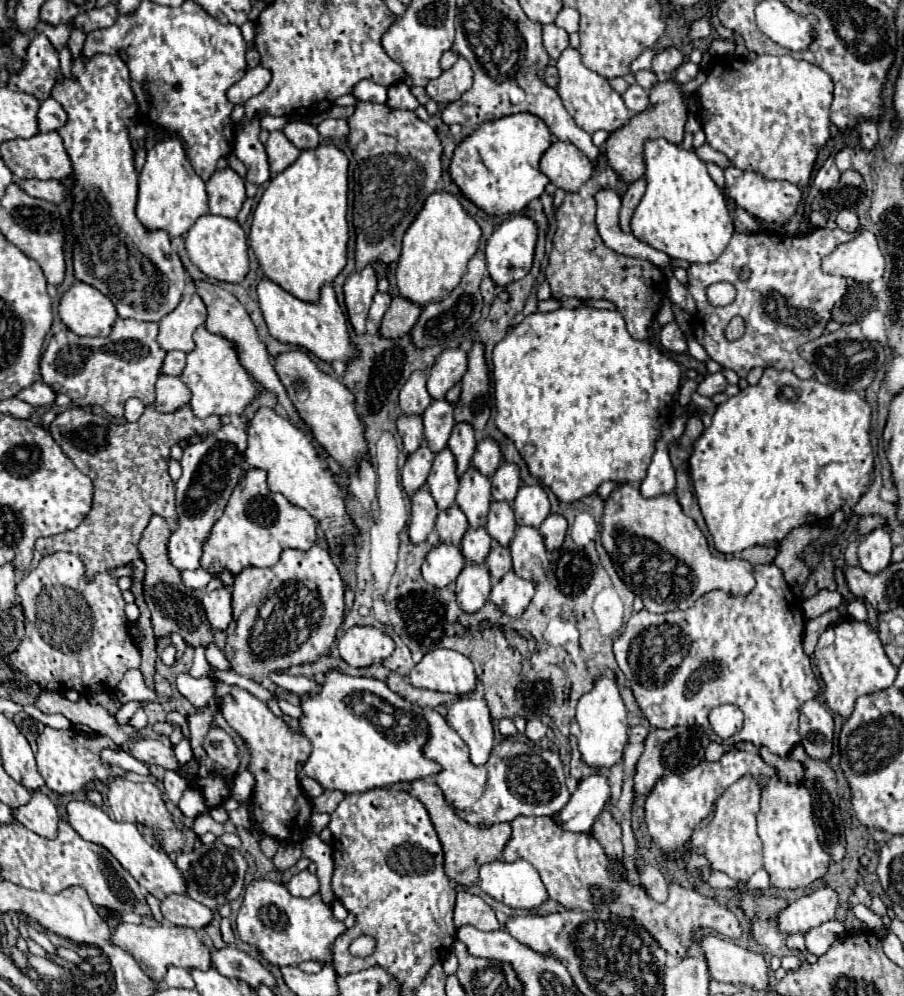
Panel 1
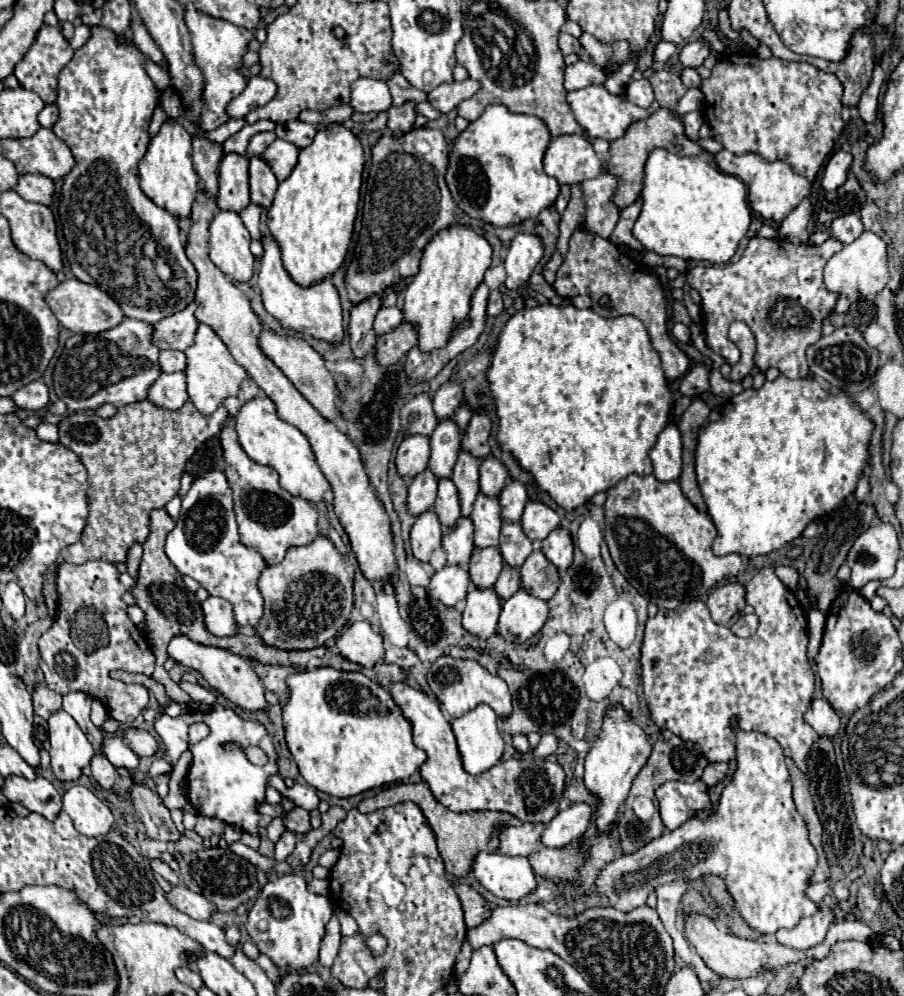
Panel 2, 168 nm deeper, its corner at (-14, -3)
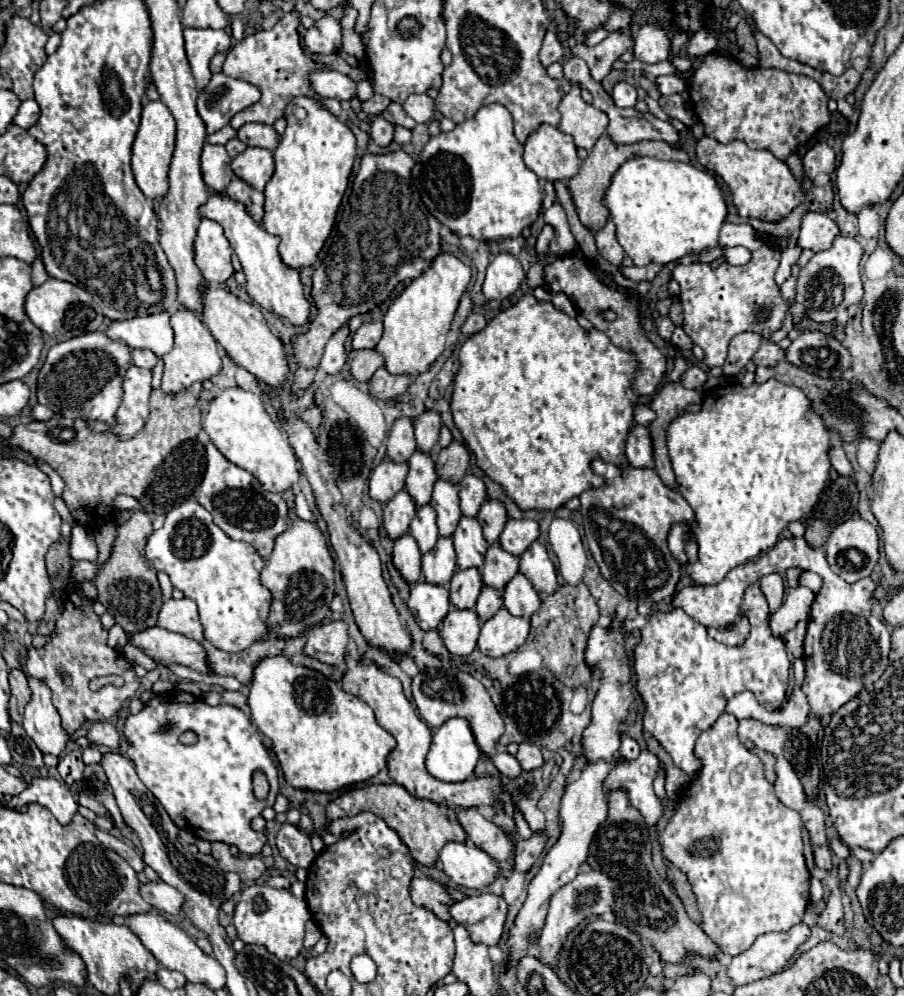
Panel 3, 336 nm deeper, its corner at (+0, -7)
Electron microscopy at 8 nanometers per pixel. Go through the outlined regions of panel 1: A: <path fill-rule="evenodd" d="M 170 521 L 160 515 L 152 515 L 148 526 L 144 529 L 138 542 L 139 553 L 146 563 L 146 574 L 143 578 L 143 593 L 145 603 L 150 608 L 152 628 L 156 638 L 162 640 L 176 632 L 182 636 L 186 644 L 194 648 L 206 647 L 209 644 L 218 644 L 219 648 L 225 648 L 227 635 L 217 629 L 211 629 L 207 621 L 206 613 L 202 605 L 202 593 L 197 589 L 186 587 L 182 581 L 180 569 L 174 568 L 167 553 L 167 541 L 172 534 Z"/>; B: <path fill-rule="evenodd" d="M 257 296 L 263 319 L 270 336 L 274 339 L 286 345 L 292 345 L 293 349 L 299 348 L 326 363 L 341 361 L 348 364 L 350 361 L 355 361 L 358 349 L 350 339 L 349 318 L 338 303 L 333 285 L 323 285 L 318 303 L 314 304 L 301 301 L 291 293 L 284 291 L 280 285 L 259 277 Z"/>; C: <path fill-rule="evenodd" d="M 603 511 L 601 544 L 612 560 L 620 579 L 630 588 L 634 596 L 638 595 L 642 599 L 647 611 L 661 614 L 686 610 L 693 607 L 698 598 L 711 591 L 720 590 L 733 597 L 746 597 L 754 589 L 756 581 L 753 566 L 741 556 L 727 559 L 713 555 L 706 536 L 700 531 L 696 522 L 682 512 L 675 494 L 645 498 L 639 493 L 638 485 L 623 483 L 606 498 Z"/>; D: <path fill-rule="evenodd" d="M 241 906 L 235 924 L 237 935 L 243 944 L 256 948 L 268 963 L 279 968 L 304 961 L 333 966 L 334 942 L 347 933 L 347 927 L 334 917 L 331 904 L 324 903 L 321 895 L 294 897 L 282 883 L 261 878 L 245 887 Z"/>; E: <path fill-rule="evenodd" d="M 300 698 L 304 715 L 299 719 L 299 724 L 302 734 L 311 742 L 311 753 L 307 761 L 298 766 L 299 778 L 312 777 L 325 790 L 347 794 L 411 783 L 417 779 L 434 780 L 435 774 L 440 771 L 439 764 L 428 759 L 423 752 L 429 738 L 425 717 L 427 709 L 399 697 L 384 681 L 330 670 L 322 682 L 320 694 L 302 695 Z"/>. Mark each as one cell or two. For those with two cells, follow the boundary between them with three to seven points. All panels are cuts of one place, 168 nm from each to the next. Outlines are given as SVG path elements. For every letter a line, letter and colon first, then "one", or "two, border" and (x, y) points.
A: one
B: one
C: one
D: one
E: one

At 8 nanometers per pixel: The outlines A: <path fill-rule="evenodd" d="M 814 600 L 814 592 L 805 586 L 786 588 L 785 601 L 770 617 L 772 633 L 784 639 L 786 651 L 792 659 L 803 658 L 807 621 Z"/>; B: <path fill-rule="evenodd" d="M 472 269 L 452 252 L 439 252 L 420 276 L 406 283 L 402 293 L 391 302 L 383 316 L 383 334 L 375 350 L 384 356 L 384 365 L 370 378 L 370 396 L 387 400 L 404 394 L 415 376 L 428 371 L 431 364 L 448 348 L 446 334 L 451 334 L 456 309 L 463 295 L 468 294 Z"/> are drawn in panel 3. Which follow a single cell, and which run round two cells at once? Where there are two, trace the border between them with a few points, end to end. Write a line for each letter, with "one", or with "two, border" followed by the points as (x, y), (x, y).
A: two, border (807, 620), (800, 619), (783, 637)
B: two, border (383, 366), (394, 374), (406, 372), (414, 377)

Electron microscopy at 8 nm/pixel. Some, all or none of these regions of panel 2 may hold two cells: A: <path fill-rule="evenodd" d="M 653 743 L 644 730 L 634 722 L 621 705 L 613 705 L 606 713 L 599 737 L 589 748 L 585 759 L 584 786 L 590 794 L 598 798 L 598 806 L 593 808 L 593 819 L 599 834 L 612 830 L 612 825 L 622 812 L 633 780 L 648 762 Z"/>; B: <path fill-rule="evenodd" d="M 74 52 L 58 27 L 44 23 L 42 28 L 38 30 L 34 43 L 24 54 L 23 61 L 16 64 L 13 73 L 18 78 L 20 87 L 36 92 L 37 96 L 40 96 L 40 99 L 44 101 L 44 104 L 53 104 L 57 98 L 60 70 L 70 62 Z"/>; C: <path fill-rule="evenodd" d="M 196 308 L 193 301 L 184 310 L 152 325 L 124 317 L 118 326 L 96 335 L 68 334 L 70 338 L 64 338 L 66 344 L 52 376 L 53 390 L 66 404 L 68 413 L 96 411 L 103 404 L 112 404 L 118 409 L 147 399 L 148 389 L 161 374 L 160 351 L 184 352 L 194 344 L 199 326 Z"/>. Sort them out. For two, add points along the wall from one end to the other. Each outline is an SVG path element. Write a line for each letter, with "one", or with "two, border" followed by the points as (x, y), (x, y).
A: one
B: one
C: two, border (151, 325), (152, 333), (150, 340), (160, 350)

